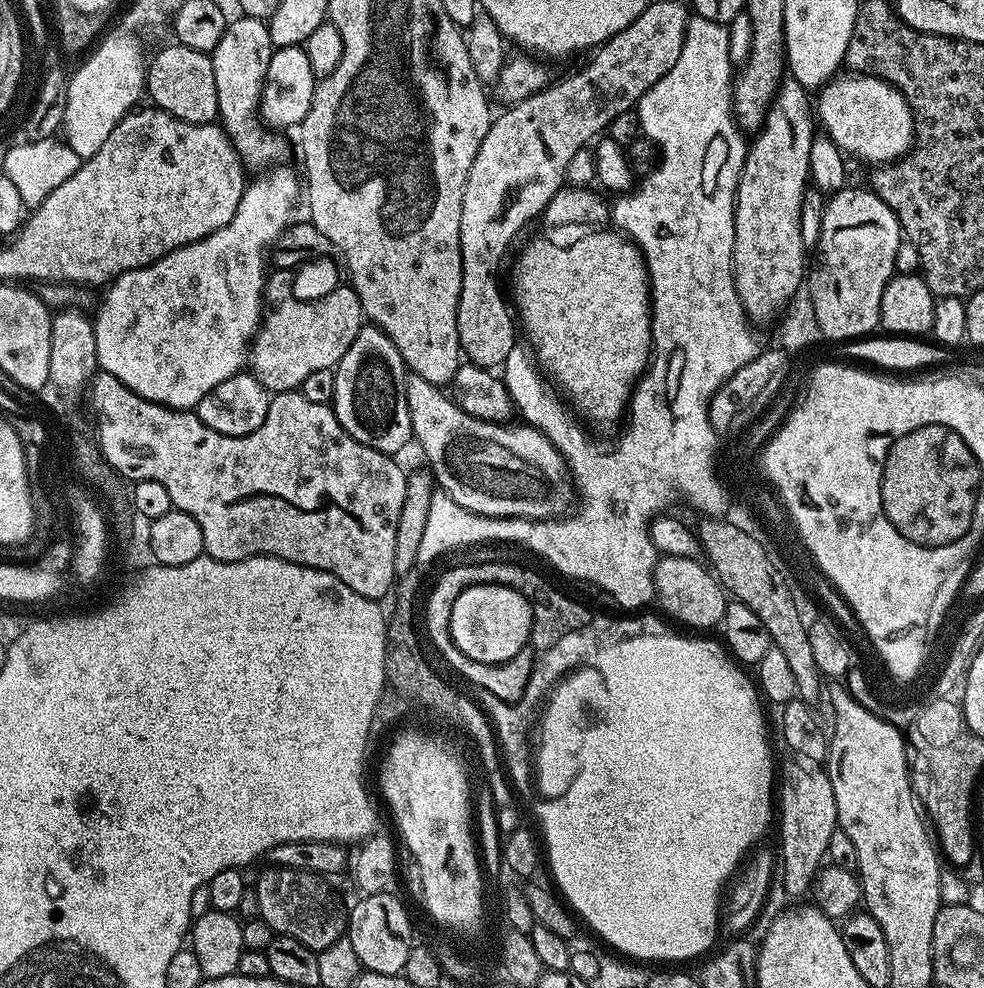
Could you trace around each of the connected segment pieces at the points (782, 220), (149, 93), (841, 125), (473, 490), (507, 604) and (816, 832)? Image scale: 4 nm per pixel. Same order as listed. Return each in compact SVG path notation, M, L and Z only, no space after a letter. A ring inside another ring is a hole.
M788 74L780 81L779 88L776 91L776 95L772 99L771 108L768 109L768 115L765 118L764 125L760 128L760 131L755 133L754 139L756 140L747 145L746 155L744 158L744 165L740 171L740 180L736 183L736 213L734 214L734 254L732 255L732 273L734 274L734 282L736 283L736 289L738 290L738 298L744 304L744 311L748 313L749 317L753 321L756 320L768 320L775 312L780 312L789 307L795 293L799 290L800 286L805 283L806 280L806 268L804 272L804 255L806 255L806 249L802 242L802 212L803 202L806 189L809 187L809 166L810 166L810 150L811 144L814 139L814 132L812 132L813 121L800 113L800 108L809 107L810 96L809 93L803 88L798 81Z
M169 42L156 57L146 64L146 96L155 107L170 113L174 118L191 124L211 124L219 117L218 82L214 82L214 66L209 53L190 50L190 46Z
M847 74L848 76L841 75L839 78L833 78L828 81L827 84L824 85L823 88L819 89L817 98L814 100L814 108L816 104L816 116L815 119L818 121L820 119L820 124L824 127L822 130L823 135L828 137L840 148L842 153L847 154L849 157L857 156L860 160L869 160L872 163L872 166L884 166L889 162L895 162L899 160L901 157L908 155L910 149L914 144L914 121L912 119L912 107L908 104L907 100L905 100L904 95L901 94L898 88L892 87L891 84L888 83L887 80L882 80L878 76L865 76L863 74Z
M409 375L404 382L404 393L410 410L410 422L415 443L420 443L424 451L427 467L430 469L435 483L448 493L449 498L458 502L467 511L477 512L482 516L494 516L507 518L509 516L520 519L555 519L572 504L572 492L574 496L574 481L570 475L570 469L564 462L564 456L537 428L523 422L517 422L513 428L504 422L496 423L490 420L479 420L470 414L466 414L456 405L455 399L443 387L426 382L426 378ZM503 456L509 456L517 460L526 471L536 471L538 479L533 480L528 476L520 482L500 482L503 472L494 467Z
M474 585L454 602L450 630L458 650L474 658L474 662L501 664L529 647L532 638L532 607L518 590L505 585Z
M796 762L784 768L784 781L778 784L778 824L780 820L780 856L784 859L784 888L792 896L800 896L813 887L825 863L830 834L838 831L834 789L827 771L816 762Z

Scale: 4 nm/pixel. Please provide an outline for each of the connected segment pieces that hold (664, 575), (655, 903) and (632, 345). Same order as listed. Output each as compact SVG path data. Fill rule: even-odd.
M661 555L656 562L656 568L652 572L652 577L656 583L655 599L660 600L660 604L664 607L663 615L665 617L673 616L677 620L675 623L689 624L692 630L700 630L696 628L712 628L721 623L724 618L726 606L730 603L729 597L726 595L723 584L716 579L715 575L703 563L700 565L699 559L691 556L665 556Z
M624 614L624 617L619 620L616 616L600 616L589 619L586 626L582 626L578 630L574 630L570 634L566 634L558 642L548 645L535 657L532 673L530 674L530 682L526 686L526 694L522 694L522 698L513 704L502 702L498 698L494 698L494 694L490 694L490 690L479 690L475 693L475 703L480 706L486 713L488 719L494 725L495 735L498 737L499 747L502 749L502 760L506 767L507 775L510 777L511 783L514 785L515 791L521 792L524 795L526 803L532 807L532 812L536 815L536 820L540 823L540 828L544 831L544 840L542 836L542 844L546 849L546 864L550 869L551 879L554 881L555 887L561 888L564 891L563 899L574 909L575 915L581 920L584 919L602 939L608 944L613 944L620 953L628 958L635 958L637 961L642 960L688 960L691 956L703 957L709 951L708 947L718 939L718 929L721 927L722 919L722 897L726 892L726 885L737 875L736 867L744 860L744 855L759 842L764 836L764 831L768 828L768 823L773 823L774 820L774 780L772 784L772 748L768 745L768 728L764 725L764 708L762 703L761 693L758 691L757 685L754 683L753 677L748 676L743 667L730 655L727 647L719 639L716 640L699 640L699 635L692 634L692 637L679 636L675 632L675 627L667 628L663 624L665 621L659 615L656 616L640 616L644 614Z
M592 230L589 236L584 236L581 240L573 242L569 248L544 248L540 252L540 256L536 256L532 260L532 265L525 270L522 278L522 298L518 299L516 304L520 307L519 319L525 324L522 328L528 331L530 339L536 343L536 352L540 355L539 363L545 369L556 375L560 382L559 387L565 393L576 399L575 407L585 412L588 416L593 416L596 420L616 420L629 407L630 399L634 394L636 386L641 374L647 369L650 363L652 354L652 301L650 299L650 285L648 282L648 267L644 261L644 255L640 253L640 249L628 239L627 236L619 231L611 230L612 232L604 232L608 230Z

